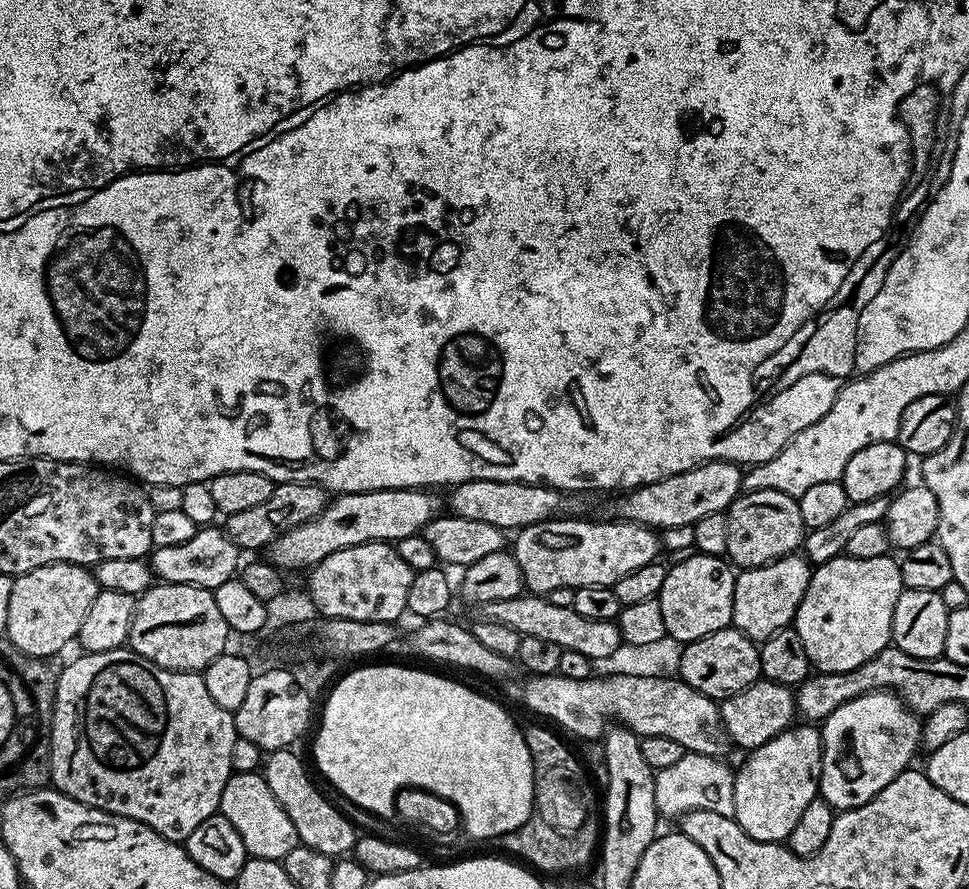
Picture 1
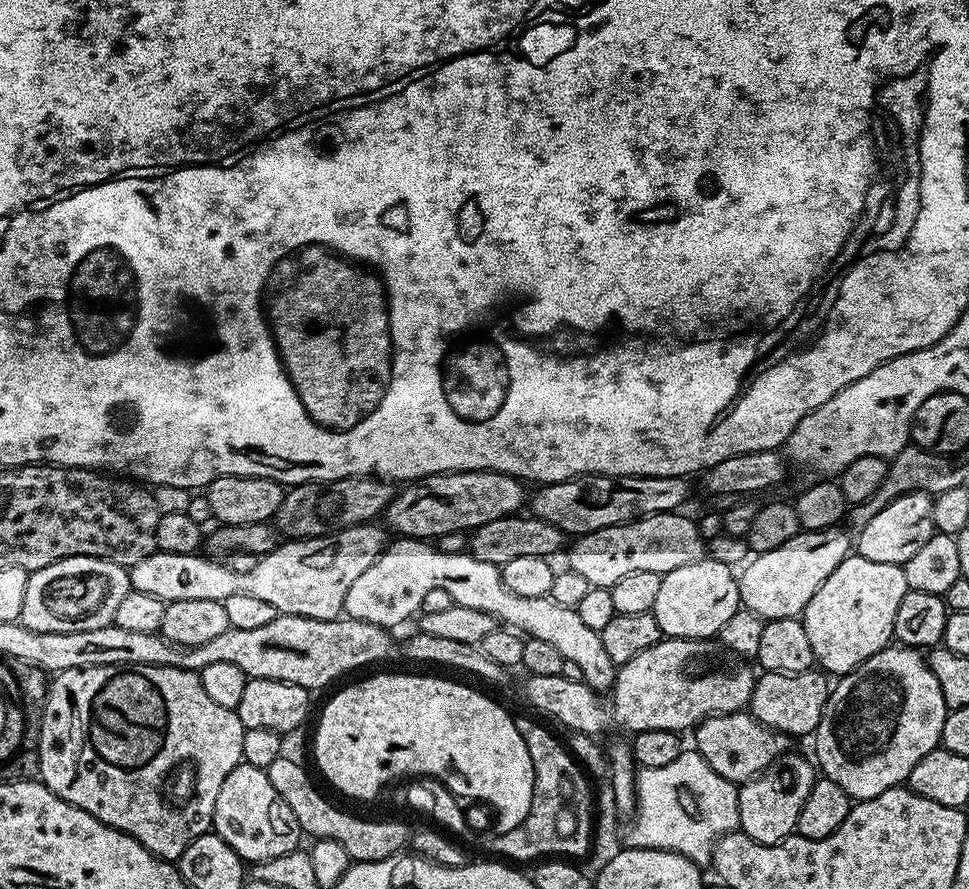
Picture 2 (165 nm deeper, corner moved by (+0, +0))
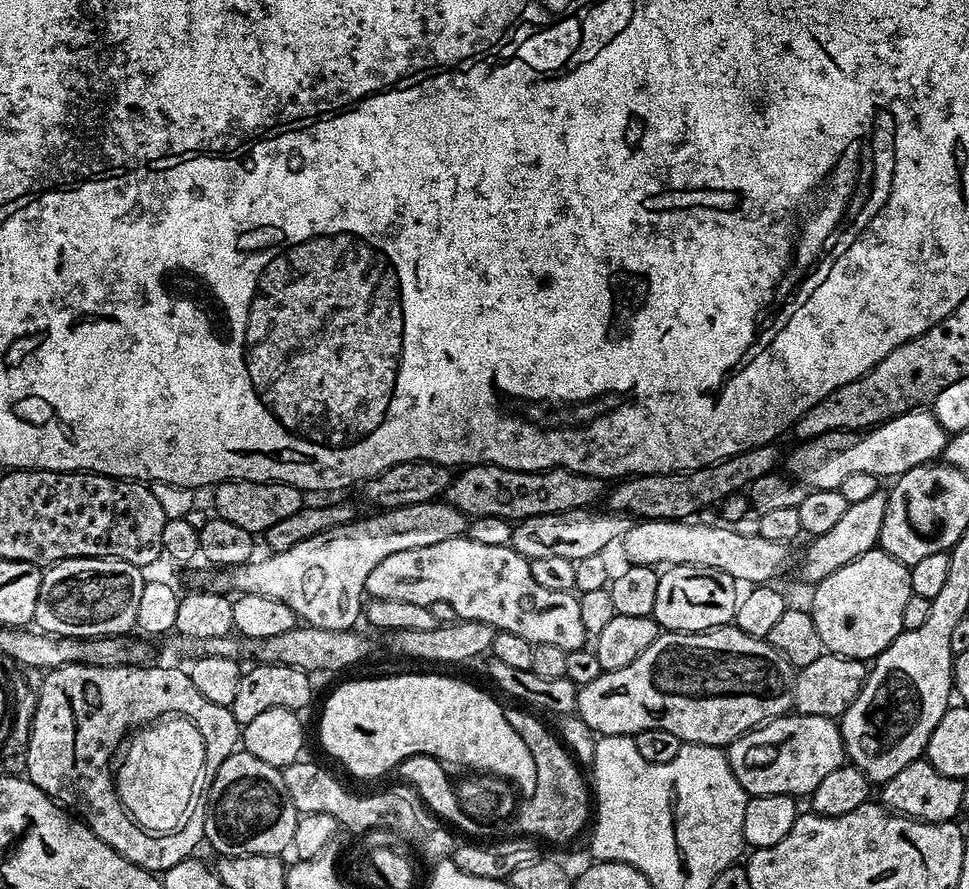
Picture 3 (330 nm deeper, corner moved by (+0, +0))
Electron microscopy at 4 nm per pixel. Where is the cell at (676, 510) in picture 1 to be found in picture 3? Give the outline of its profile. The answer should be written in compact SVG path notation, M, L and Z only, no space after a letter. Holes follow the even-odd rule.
M913 410L872 428L827 432L809 440L800 440L797 448L786 452L787 475L801 480L809 489L840 489L842 481L853 474L874 474L895 478L914 470L919 464L933 463L943 453L950 433L934 418L931 410Z

